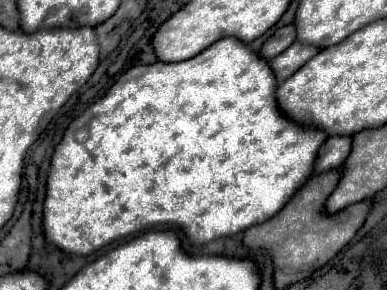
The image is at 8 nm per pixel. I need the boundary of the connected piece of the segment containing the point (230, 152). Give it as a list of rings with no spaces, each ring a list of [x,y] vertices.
[[[235,37],[219,39],[203,53],[187,61],[179,61],[179,63],[157,61],[151,65],[137,65],[127,69],[99,101],[95,101],[91,107],[87,107],[83,115],[71,121],[61,143],[53,153],[49,179],[47,179],[45,211],[43,211],[43,229],[47,239],[67,253],[89,255],[105,247],[109,241],[133,235],[135,231],[149,225],[161,225],[161,223],[179,225],[193,239],[193,243],[201,245],[217,237],[235,235],[239,231],[249,229],[251,225],[271,219],[297,193],[297,189],[301,189],[311,179],[311,161],[315,161],[315,149],[319,149],[319,145],[327,141],[327,133],[323,133],[321,129],[313,125],[311,127],[301,125],[291,117],[283,115],[277,105],[275,91],[277,91],[277,81],[275,75],[271,73],[269,61],[263,61],[263,57],[259,57],[259,51],[253,51],[247,43]]]

